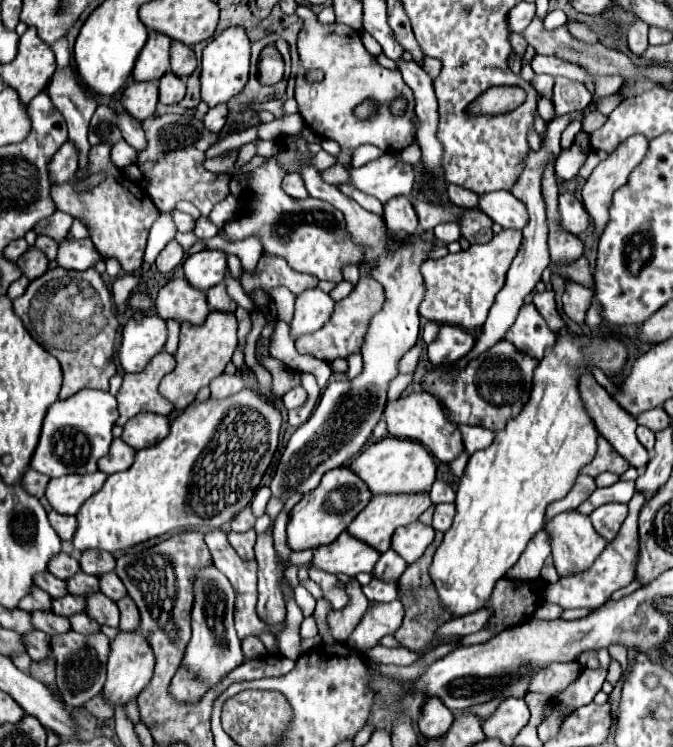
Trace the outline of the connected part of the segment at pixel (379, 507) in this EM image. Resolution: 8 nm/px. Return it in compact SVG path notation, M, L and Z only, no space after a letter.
M418 492L418 494L378 494L370 500L368 508L356 516L356 520L348 526L348 532L352 536L364 540L378 552L386 552L390 548L390 538L398 526L406 526L418 520L418 516L432 506L430 494L428 492Z

